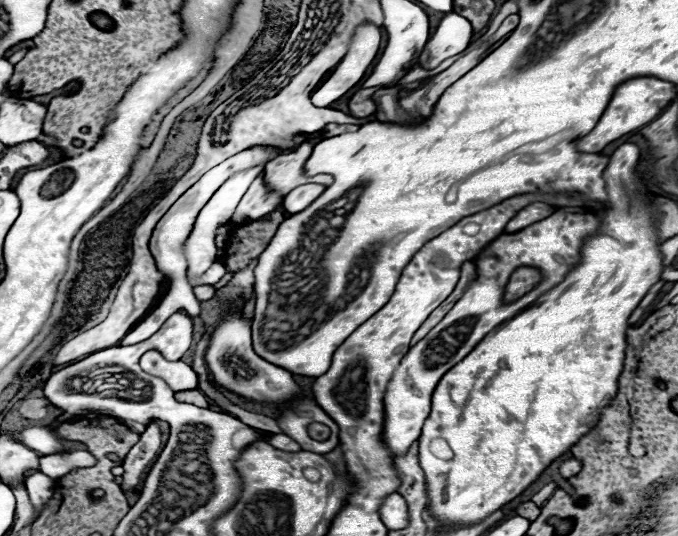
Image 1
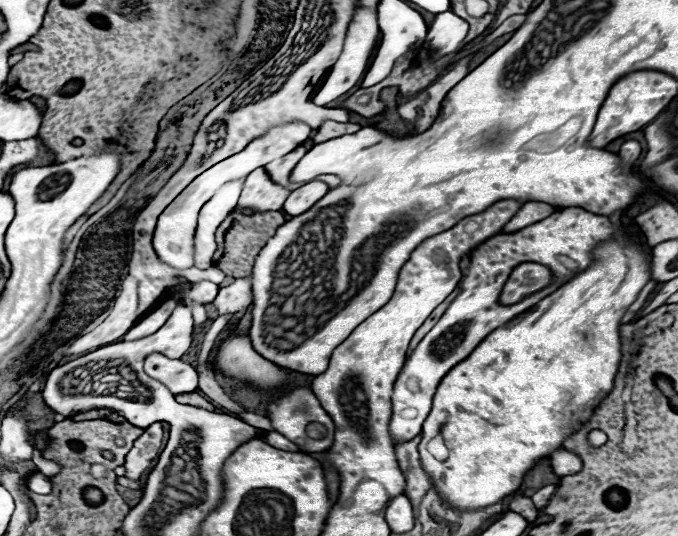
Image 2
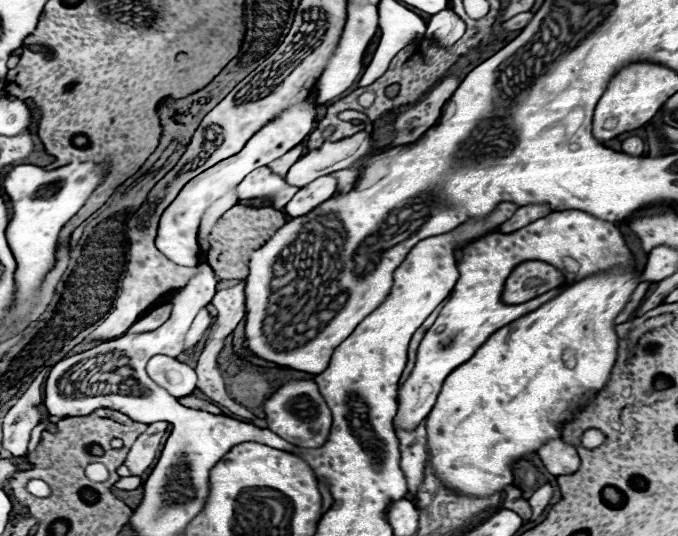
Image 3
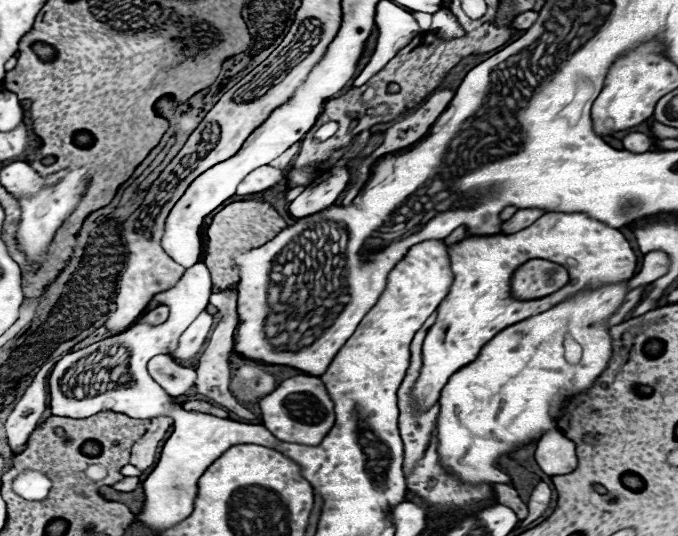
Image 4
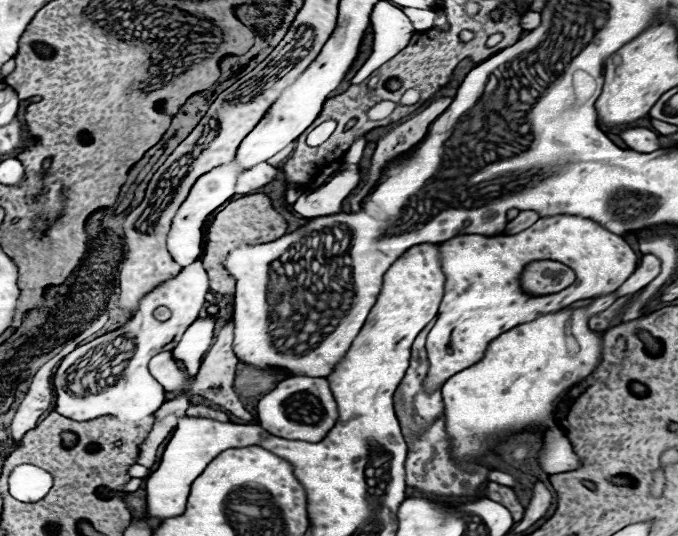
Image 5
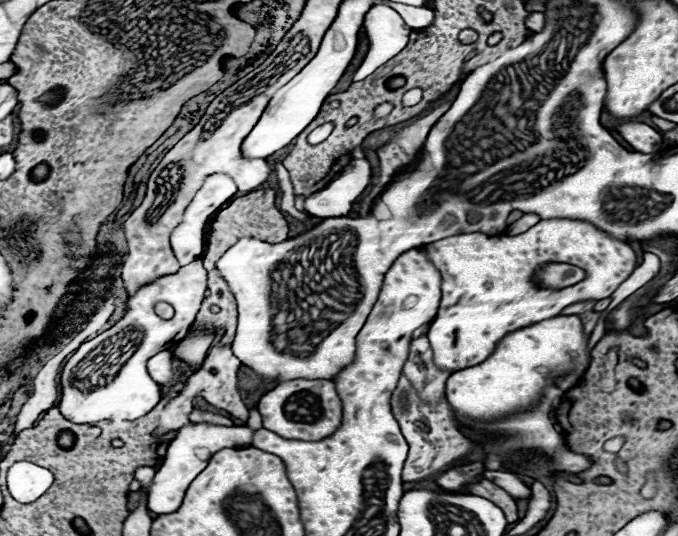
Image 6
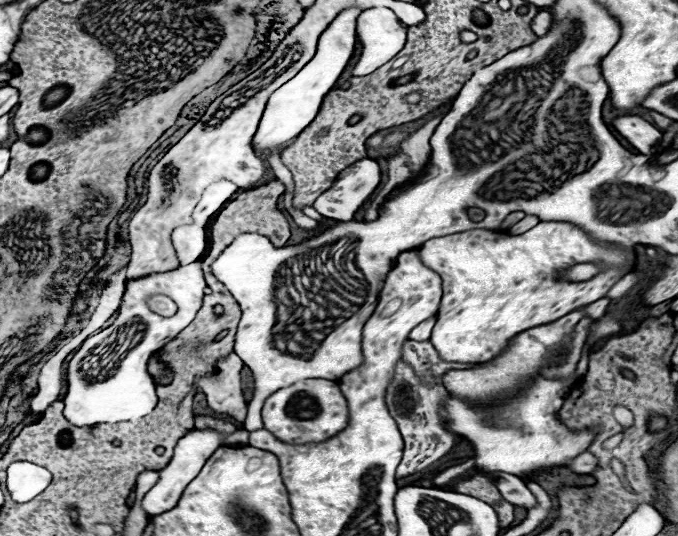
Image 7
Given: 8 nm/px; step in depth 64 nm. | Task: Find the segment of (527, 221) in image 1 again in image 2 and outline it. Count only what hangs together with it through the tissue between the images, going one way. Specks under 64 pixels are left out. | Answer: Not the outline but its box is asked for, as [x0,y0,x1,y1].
[502,202,552,234]

